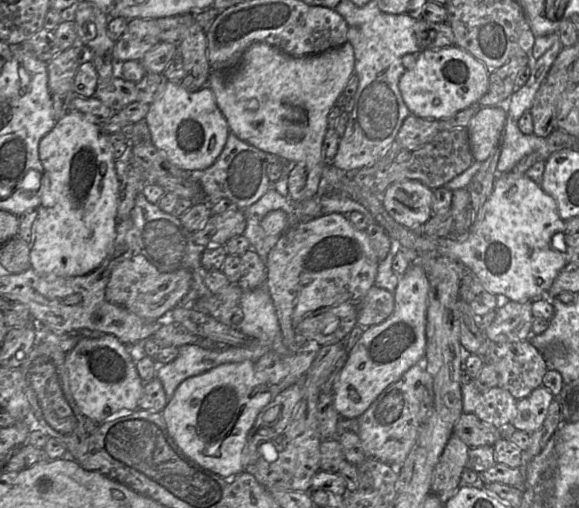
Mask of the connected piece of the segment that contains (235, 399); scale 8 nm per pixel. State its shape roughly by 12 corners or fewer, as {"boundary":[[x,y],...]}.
{"boundary":[[250,360],[185,379],[162,415],[179,449],[231,478],[274,397]]}

